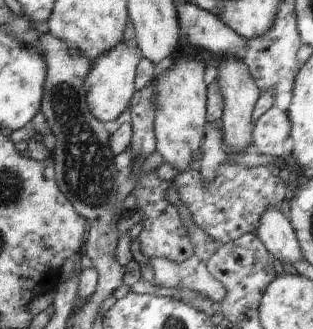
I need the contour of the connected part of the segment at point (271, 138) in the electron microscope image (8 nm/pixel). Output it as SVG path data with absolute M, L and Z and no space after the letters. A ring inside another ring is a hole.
M272 106L253 127L253 143L257 153L280 157L284 154L284 142L290 137L290 119L286 112Z

